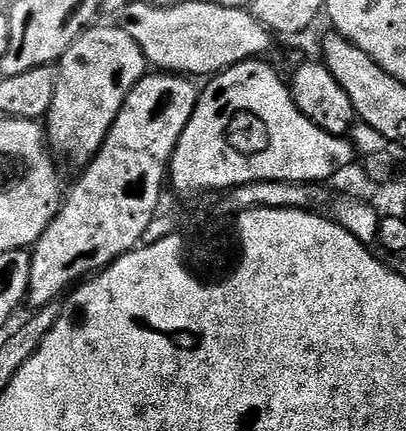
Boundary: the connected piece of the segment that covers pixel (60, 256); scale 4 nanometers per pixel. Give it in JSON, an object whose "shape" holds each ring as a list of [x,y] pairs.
{"shape":[[[150,71],[140,79],[140,83],[136,83],[136,87],[132,87],[104,143],[98,148],[98,154],[85,166],[83,173],[86,174],[71,189],[69,186],[58,214],[54,216],[52,223],[48,223],[44,235],[40,235],[40,239],[32,246],[28,294],[31,310],[42,309],[48,303],[58,301],[67,292],[65,289],[69,285],[77,286],[83,279],[105,270],[142,245],[142,236],[148,223],[152,223],[159,212],[162,185],[164,189],[168,181],[170,160],[180,143],[180,135],[184,135],[184,127],[188,127],[192,111],[196,111],[200,89],[193,83],[195,84],[186,75]]]}

